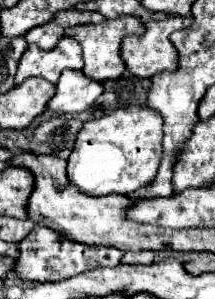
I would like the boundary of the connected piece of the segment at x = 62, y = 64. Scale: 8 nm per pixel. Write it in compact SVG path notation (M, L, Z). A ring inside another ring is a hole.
M64 36L54 50L42 50L38 46L28 46L20 58L16 84L22 84L30 76L40 76L52 84L58 82L62 70L82 68L82 48L74 38Z

